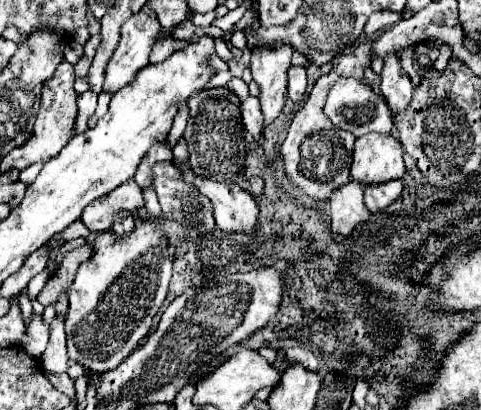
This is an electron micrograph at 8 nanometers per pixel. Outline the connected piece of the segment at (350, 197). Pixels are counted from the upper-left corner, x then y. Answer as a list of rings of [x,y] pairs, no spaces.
[[[349,180],[347,184],[335,188],[329,196],[329,204],[331,228],[341,238],[349,236],[355,226],[359,226],[371,216],[371,212],[367,212],[363,204],[363,186],[355,180]]]

